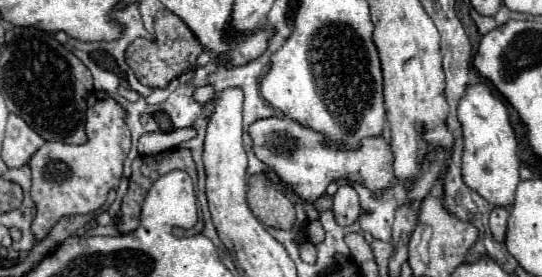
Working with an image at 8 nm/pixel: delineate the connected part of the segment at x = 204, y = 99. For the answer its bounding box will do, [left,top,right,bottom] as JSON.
[193,84,215,104]

